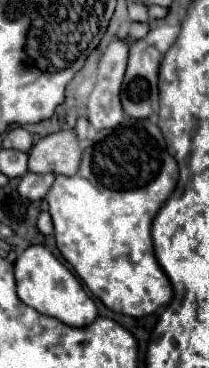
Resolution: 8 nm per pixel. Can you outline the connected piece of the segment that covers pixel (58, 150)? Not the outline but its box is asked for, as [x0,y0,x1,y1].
[29,130,83,176]

